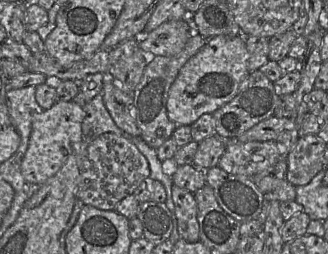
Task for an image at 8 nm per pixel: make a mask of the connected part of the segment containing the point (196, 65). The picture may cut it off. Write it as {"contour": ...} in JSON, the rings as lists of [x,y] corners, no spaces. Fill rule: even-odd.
{"contour":[[[217,35],[207,39],[206,44],[180,69],[172,83],[167,99],[167,115],[176,125],[191,125],[203,114],[213,114],[230,102],[248,78],[249,53],[245,37]]]}

